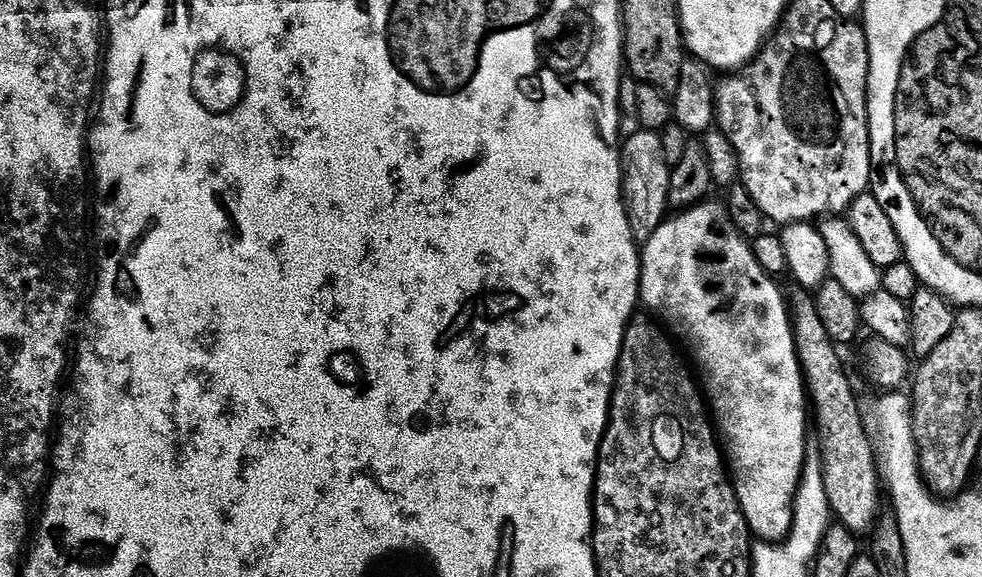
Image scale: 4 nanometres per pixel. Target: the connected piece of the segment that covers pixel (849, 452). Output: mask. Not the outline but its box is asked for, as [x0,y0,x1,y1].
[794,303,882,534]

